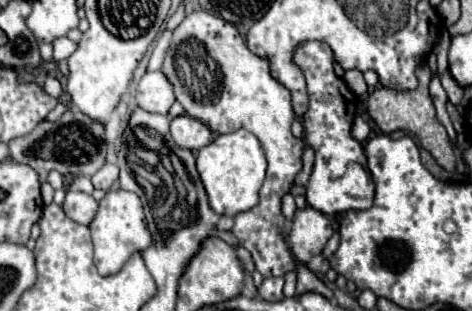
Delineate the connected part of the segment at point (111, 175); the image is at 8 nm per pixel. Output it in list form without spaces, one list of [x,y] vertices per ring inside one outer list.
[[[104,164],[94,176],[92,176],[92,184],[94,188],[102,188],[102,190],[110,190],[110,186],[118,180],[118,166],[114,164]]]

